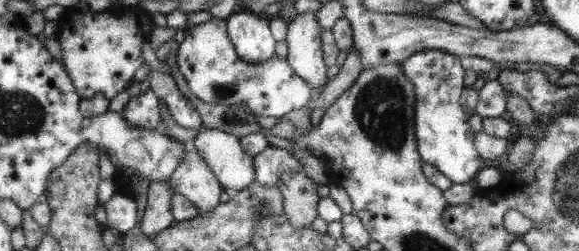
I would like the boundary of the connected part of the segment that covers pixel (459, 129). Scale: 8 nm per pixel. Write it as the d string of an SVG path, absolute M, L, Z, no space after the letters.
M441 50L414 53L400 63L404 76L418 89L418 153L427 163L443 173L452 183L471 183L481 170L482 161L474 143L475 132L468 125L459 99L464 87L464 69L458 57Z

